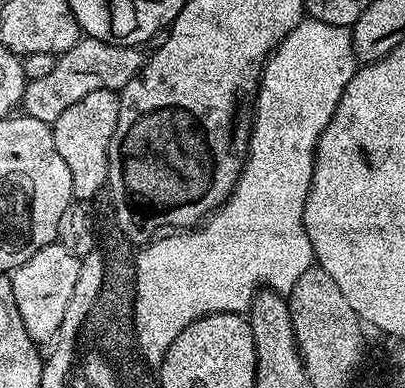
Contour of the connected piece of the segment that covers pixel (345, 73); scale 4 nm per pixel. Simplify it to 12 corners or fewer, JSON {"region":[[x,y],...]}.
{"region":[[314,20],[259,77],[231,195],[138,251],[160,360],[207,314],[287,296],[315,262],[315,149],[353,80]]}

